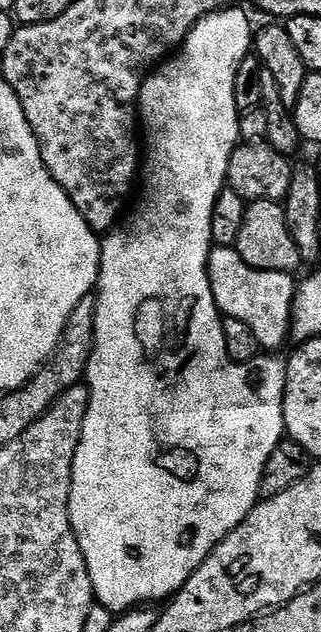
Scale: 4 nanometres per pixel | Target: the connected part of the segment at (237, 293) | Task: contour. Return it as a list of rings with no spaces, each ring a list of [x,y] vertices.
[[[212,247],[207,263],[211,289],[220,313],[226,318],[241,318],[253,334],[257,334],[260,349],[279,348],[292,335],[291,311],[295,302],[297,280],[289,272],[266,272],[249,266],[234,248]]]

